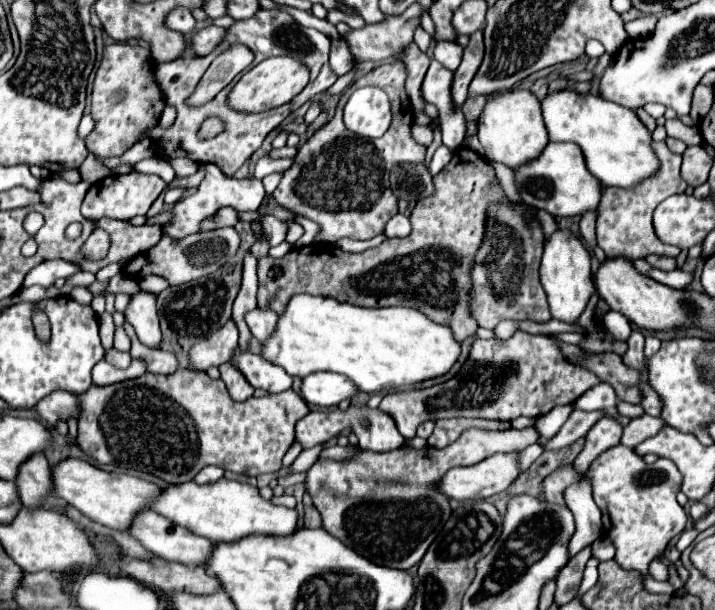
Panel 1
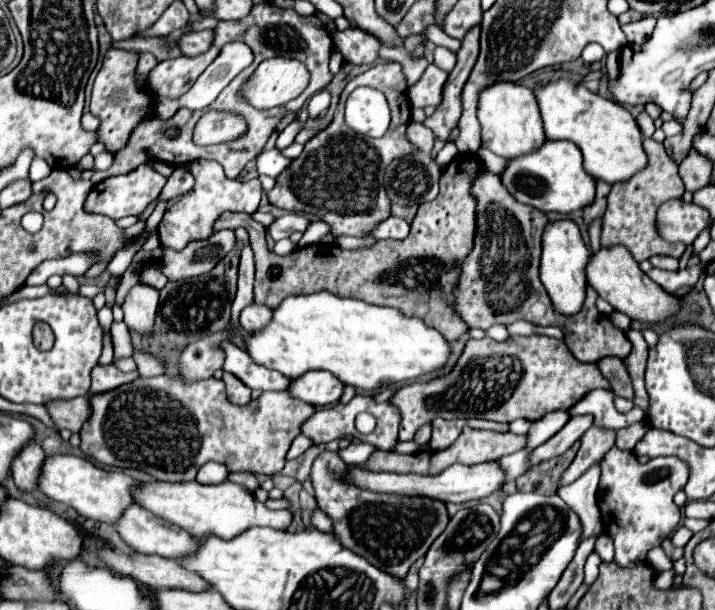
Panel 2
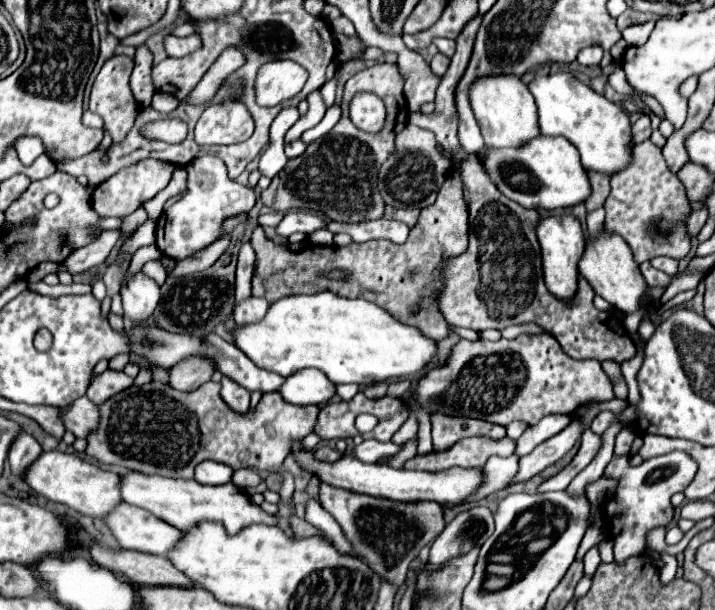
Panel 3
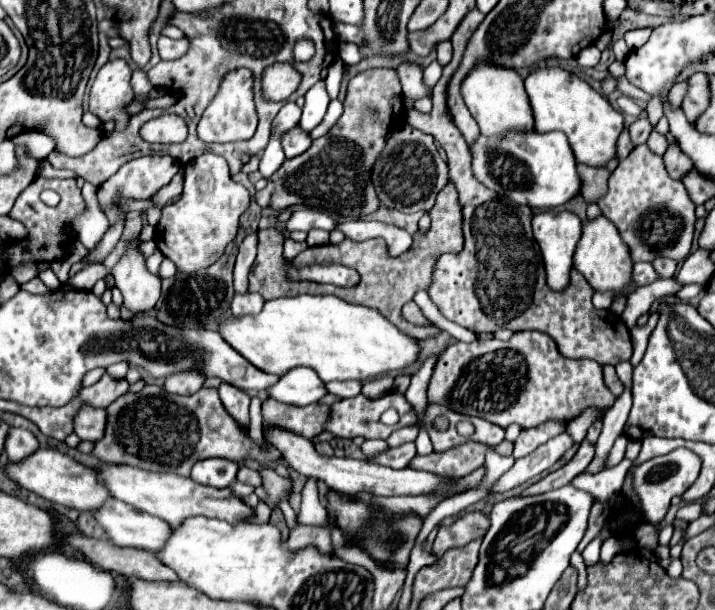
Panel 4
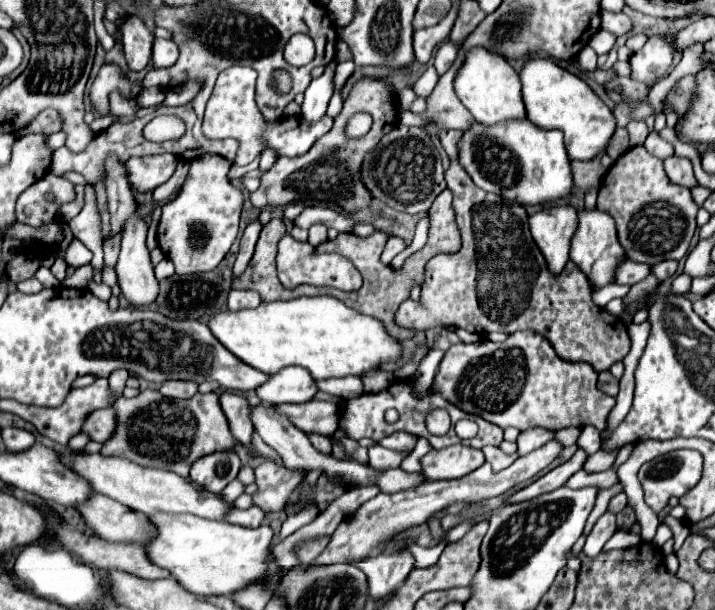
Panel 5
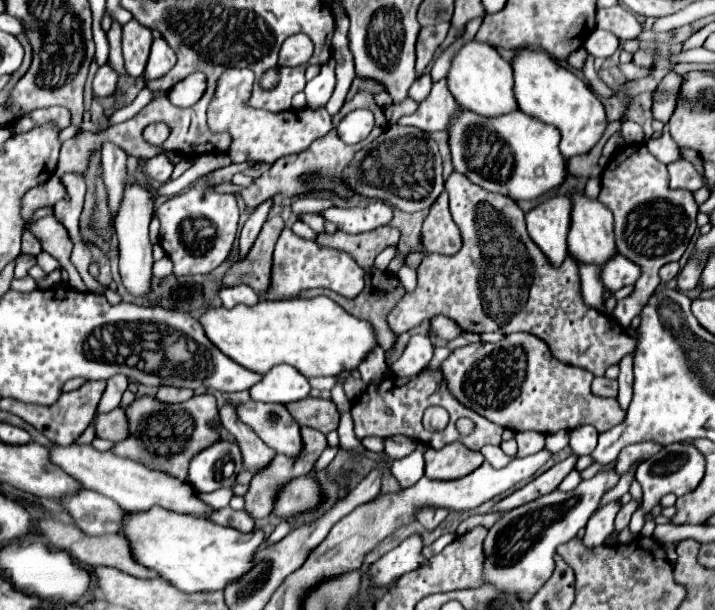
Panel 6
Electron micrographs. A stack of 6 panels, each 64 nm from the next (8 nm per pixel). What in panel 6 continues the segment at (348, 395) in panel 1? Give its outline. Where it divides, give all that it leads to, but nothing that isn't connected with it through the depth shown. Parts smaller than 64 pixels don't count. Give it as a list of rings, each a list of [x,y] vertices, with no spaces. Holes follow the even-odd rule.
[[[288,364],[274,366],[258,384],[250,388],[250,396],[256,402],[276,402],[288,404],[304,400],[310,394],[310,382],[302,372]]]

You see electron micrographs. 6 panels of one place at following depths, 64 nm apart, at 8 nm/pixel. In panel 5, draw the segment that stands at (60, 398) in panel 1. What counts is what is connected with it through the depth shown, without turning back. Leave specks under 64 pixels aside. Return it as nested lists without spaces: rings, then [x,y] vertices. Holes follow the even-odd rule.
[[[102,408],[92,412],[92,416],[88,416],[88,420],[84,420],[84,428],[82,432],[90,436],[90,440],[94,442],[106,442],[112,436],[112,428],[116,426],[116,416],[112,408]]]

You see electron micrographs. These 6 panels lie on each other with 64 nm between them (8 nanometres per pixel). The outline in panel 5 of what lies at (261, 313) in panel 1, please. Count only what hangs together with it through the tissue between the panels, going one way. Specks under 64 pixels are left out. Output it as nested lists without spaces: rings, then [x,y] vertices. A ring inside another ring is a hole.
[[[232,290],[228,296],[228,308],[232,312],[240,308],[258,308],[260,304],[262,304],[260,294],[256,294],[254,290]]]

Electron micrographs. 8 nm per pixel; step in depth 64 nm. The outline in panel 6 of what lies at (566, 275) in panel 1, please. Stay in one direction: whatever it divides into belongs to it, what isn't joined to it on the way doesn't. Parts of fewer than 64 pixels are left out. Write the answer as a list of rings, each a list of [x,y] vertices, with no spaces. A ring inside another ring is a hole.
[[[556,196],[526,214],[528,234],[536,246],[548,256],[550,264],[562,264],[568,256],[568,224],[572,222],[572,202]]]

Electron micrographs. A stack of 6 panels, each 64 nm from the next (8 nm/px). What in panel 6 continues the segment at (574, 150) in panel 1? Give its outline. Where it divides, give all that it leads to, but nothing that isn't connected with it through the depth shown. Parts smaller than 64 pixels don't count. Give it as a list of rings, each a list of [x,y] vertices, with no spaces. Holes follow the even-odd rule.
[[[464,110],[452,120],[448,134],[454,168],[480,188],[500,192],[514,202],[536,200],[542,194],[560,188],[568,176],[566,158],[560,156],[558,148],[560,132],[520,110],[492,120]]]

